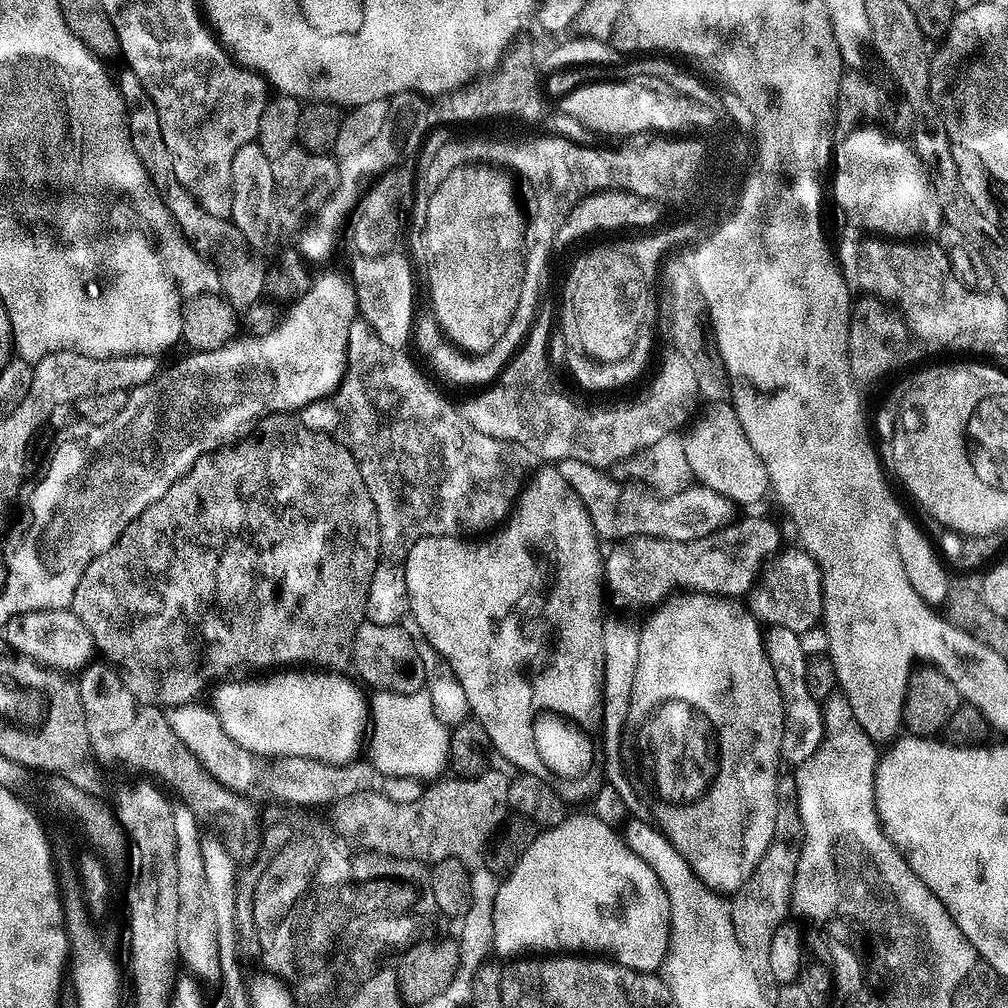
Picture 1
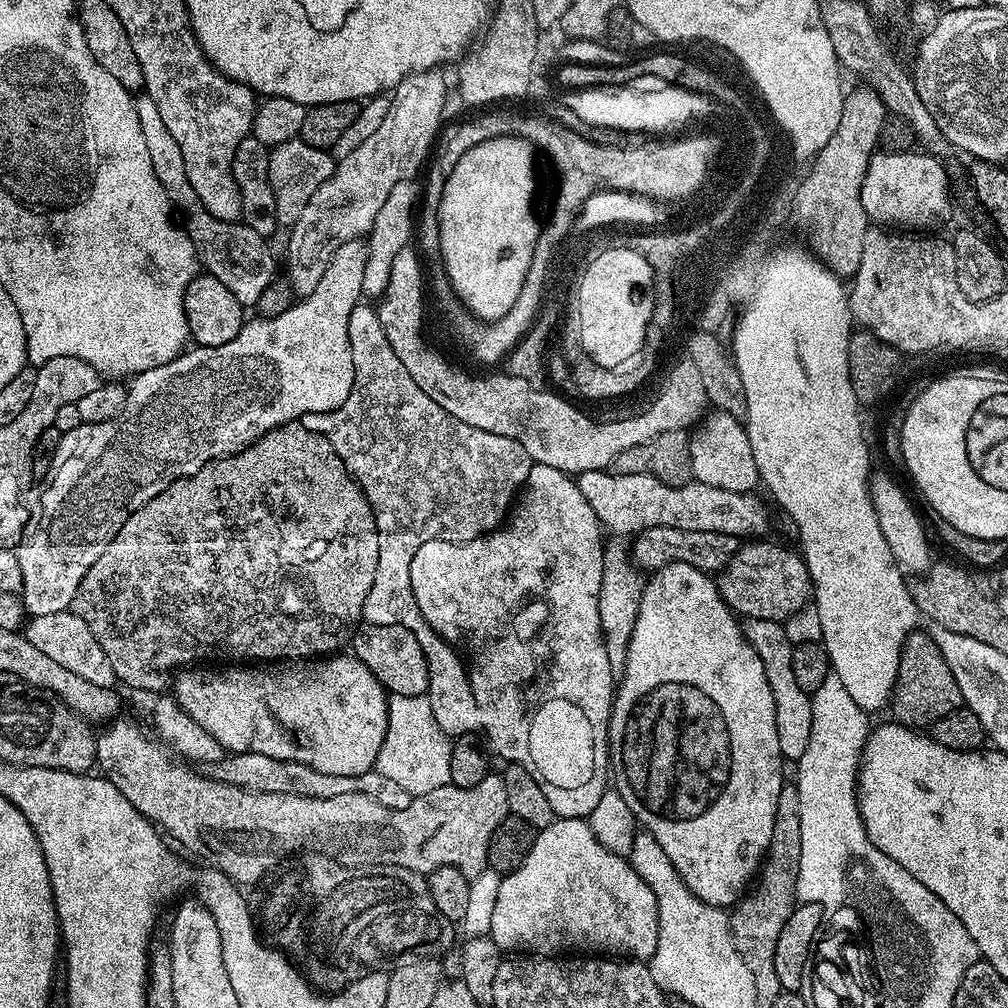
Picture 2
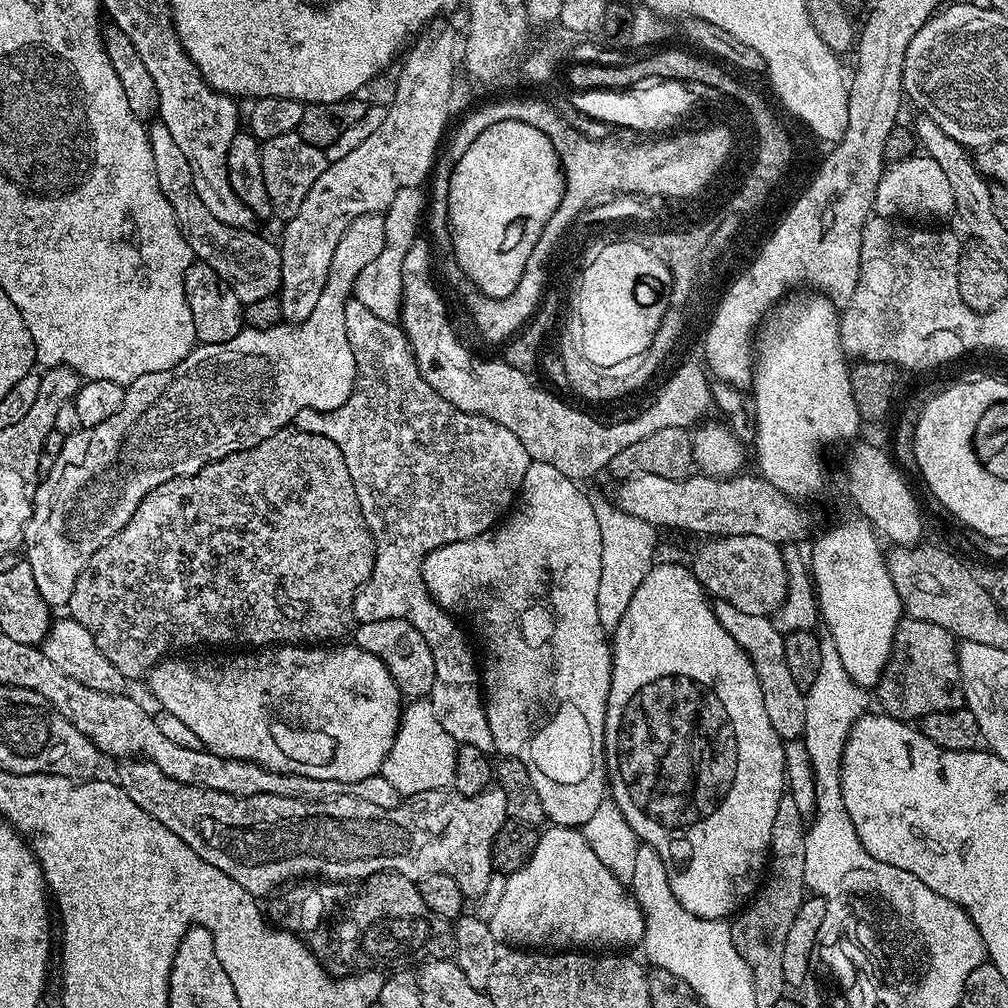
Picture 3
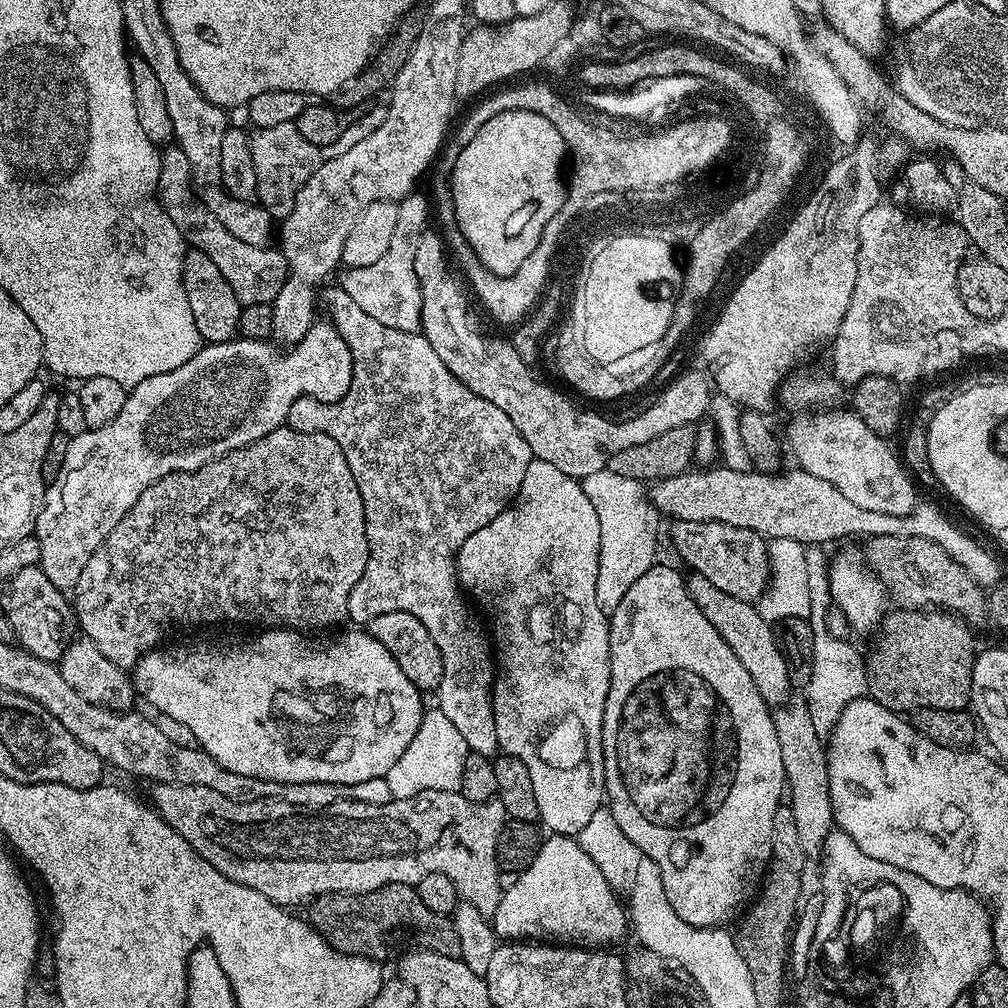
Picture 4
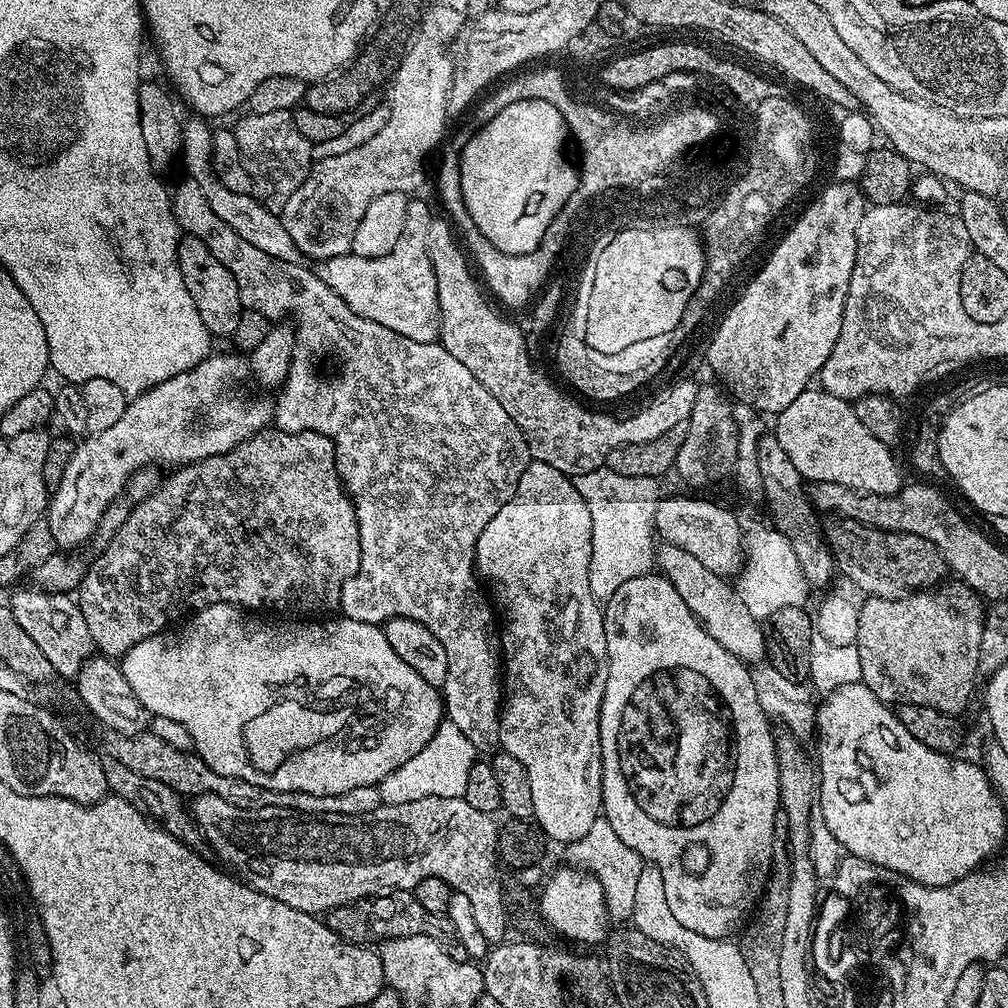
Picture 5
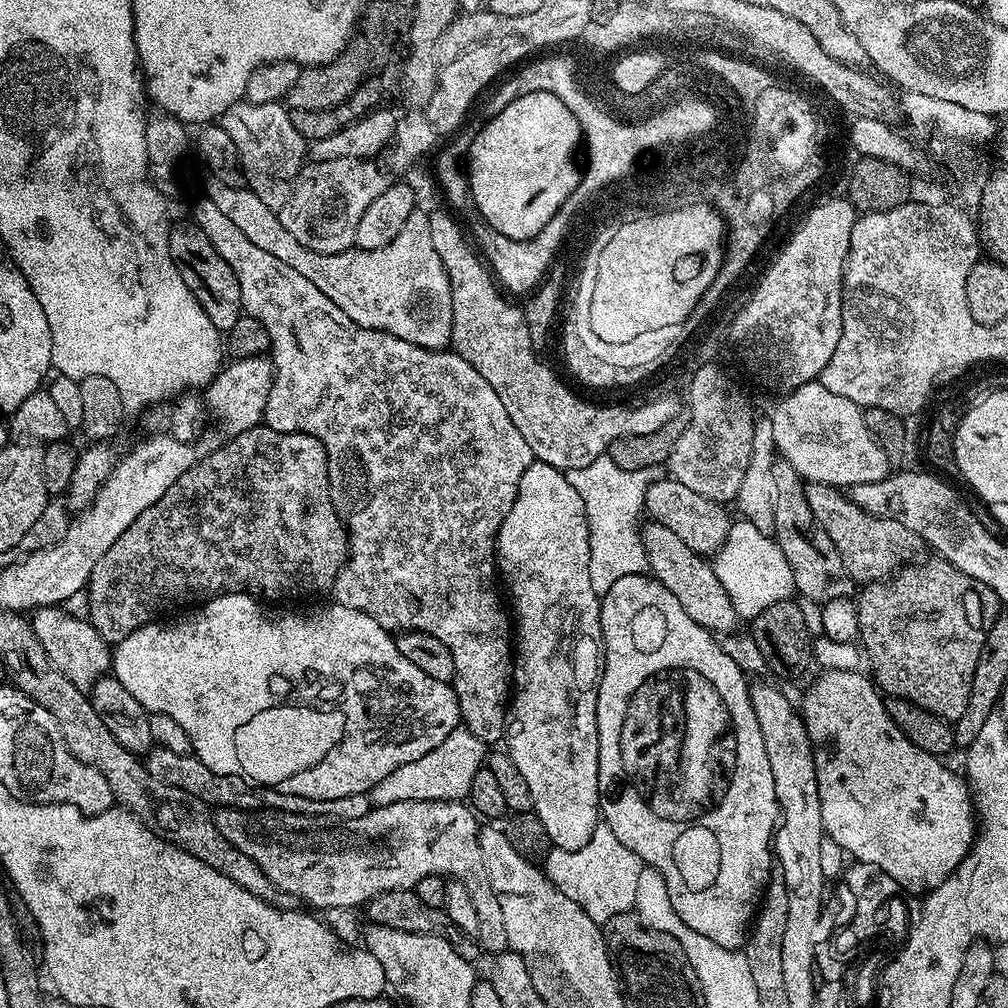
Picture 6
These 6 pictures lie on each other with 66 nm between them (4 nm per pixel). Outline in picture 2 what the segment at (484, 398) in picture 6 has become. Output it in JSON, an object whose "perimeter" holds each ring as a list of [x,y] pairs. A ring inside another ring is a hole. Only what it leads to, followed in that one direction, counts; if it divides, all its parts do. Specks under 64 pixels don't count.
{"perimeter":[[[146,94],[135,97],[138,122],[142,126],[142,138],[146,138],[146,150],[150,150],[150,162],[154,164],[154,174],[158,174],[158,182],[172,199],[175,211],[182,217],[182,227],[194,242],[196,254],[201,265],[206,267],[207,275],[216,276],[241,302],[254,302],[277,279],[276,260],[268,249],[269,241],[257,234],[249,224],[219,220],[202,206],[198,194],[194,194],[194,186],[190,186],[190,178],[186,178],[186,162],[182,162],[182,150],[178,150],[178,142],[174,142],[174,134],[166,130],[166,122],[162,122],[162,114],[158,114],[158,106]],[[367,303],[356,304],[350,314],[350,346],[352,361],[356,363],[355,386],[342,406],[332,412],[306,414],[302,422],[306,430],[322,433],[330,446],[334,446],[338,458],[342,458],[349,474],[364,491],[376,519],[376,529],[380,535],[378,570],[374,574],[374,586],[370,586],[370,594],[366,594],[363,623],[406,626],[406,630],[418,638],[418,646],[422,646],[428,659],[426,695],[430,710],[434,710],[434,722],[438,722],[440,729],[450,738],[479,733],[482,714],[478,714],[478,702],[474,702],[465,661],[461,653],[459,656],[457,649],[442,639],[422,616],[410,586],[410,562],[414,554],[418,554],[418,546],[431,540],[473,540],[496,531],[509,515],[534,462],[526,450],[514,442],[514,438],[466,426],[466,422],[454,418],[454,414],[446,414],[446,410],[438,406],[435,395],[406,370],[386,338],[379,311]]]}

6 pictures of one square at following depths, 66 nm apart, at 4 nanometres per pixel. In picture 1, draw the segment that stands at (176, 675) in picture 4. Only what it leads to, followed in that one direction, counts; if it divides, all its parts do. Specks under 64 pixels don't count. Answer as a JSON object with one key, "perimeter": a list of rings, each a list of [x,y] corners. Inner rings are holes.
{"perimeter":[[[276,670],[271,674],[261,675],[264,676],[261,680],[236,680],[240,678],[232,678],[227,682],[217,683],[215,687],[211,689],[211,692],[213,692],[210,708],[215,712],[218,722],[222,724],[222,730],[224,730],[234,742],[238,742],[238,746],[242,746],[255,757],[279,758],[282,756],[297,756],[298,758],[314,758],[318,762],[326,762],[327,764],[350,764],[359,757],[356,755],[359,754],[360,748],[362,752],[362,749],[365,747],[366,733],[370,728],[370,704],[366,696],[364,700],[365,689],[361,687],[351,675],[349,675],[350,677],[344,675],[348,674],[341,674],[336,670]]]}

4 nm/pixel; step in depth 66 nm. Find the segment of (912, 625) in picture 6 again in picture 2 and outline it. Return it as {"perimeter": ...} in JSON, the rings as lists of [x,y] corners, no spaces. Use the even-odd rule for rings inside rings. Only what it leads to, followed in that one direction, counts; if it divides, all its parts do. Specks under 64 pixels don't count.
{"perimeter":[[[923,630],[912,632],[904,641],[896,684],[892,687],[890,712],[896,715],[893,716],[895,723],[913,730],[924,730],[961,704],[958,682],[954,682],[954,672],[946,666],[935,639]]]}

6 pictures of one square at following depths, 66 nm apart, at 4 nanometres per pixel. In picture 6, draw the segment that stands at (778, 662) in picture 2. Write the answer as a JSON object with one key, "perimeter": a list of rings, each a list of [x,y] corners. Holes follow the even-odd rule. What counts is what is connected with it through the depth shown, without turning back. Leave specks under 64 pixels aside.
{"perimeter":[[[655,522],[645,523],[640,529],[640,537],[652,579],[666,586],[666,590],[678,598],[682,610],[686,610],[686,614],[690,614],[698,626],[707,628],[713,634],[721,634],[720,632],[728,632],[738,624],[734,606],[705,557],[690,550],[690,546],[686,546],[686,542],[682,542],[682,538],[678,538],[678,534],[673,534],[667,526]]]}

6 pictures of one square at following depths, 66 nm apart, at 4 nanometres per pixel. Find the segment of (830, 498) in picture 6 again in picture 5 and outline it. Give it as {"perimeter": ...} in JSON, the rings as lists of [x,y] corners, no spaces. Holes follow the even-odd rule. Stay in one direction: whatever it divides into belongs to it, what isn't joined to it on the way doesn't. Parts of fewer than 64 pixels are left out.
{"perimeter":[[[840,518],[837,524],[826,528],[826,539],[835,556],[835,567],[839,575],[850,578],[855,585],[862,586],[868,596],[881,596],[897,600],[909,592],[927,590],[939,585],[946,573],[946,563],[938,549],[917,534],[890,532],[872,528],[869,524]]]}

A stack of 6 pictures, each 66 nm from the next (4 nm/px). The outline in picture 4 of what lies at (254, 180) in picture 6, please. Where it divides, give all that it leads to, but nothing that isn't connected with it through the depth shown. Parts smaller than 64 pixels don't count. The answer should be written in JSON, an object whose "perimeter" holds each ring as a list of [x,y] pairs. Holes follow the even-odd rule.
{"perimeter":[[[295,123],[269,128],[257,128],[251,133],[250,154],[254,158],[254,174],[258,178],[256,200],[273,218],[283,218],[294,210],[296,196],[302,186],[314,174],[322,159],[321,149],[315,148],[302,134]]]}

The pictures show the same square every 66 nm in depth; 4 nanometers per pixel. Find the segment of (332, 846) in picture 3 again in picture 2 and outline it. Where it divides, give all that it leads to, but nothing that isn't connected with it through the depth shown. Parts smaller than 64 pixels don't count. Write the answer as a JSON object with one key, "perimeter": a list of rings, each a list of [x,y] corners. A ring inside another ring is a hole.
{"perimeter":[[[117,719],[115,723],[105,727],[104,730],[105,732],[101,731],[96,738],[96,764],[104,779],[109,780],[126,798],[126,802],[130,802],[130,806],[134,806],[147,820],[152,821],[157,829],[163,830],[169,837],[172,835],[178,843],[185,844],[188,848],[193,848],[198,855],[208,856],[209,862],[212,863],[209,865],[219,872],[221,877],[231,880],[237,886],[245,886],[244,884],[259,885],[263,881],[261,873],[264,868],[284,864],[286,860],[284,856],[294,855],[299,848],[312,848],[308,850],[316,854],[330,856],[340,864],[346,865],[347,868],[366,868],[371,870],[378,866],[390,866],[391,868],[405,868],[415,872],[430,873],[436,868],[441,868],[443,864],[450,864],[453,868],[462,870],[462,874],[466,874],[466,878],[472,881],[475,876],[482,874],[485,868],[488,867],[488,847],[492,841],[492,836],[495,832],[500,831],[502,825],[507,821],[504,819],[509,819],[510,816],[508,803],[506,802],[506,782],[503,775],[500,774],[490,774],[486,778],[482,778],[482,782],[478,782],[478,786],[470,786],[469,788],[459,788],[450,783],[438,790],[430,790],[421,796],[413,796],[410,806],[406,806],[406,810],[390,810],[386,806],[378,806],[378,802],[366,798],[366,794],[337,794],[334,798],[302,798],[298,794],[266,794],[265,792],[242,790],[238,786],[230,786],[221,780],[214,780],[208,774],[199,776],[192,769],[195,767],[181,762],[159,739],[153,738],[151,735],[148,737],[132,720]]]}

